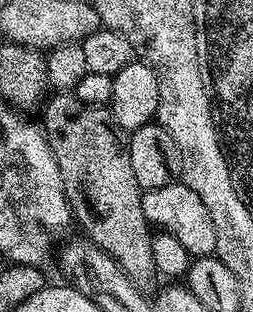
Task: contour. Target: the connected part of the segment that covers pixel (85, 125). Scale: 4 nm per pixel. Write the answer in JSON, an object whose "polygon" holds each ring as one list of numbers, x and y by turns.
{"polygon":[[74,93,49,94,43,107,44,139,50,145,50,153,54,153,54,161,58,161,73,220,78,227,80,223,88,234,85,236,94,237,96,246,124,270,135,287,148,289,152,278,158,275,151,252,154,235,142,209,138,177,134,177,125,140,112,121,111,110,86,105]]}

